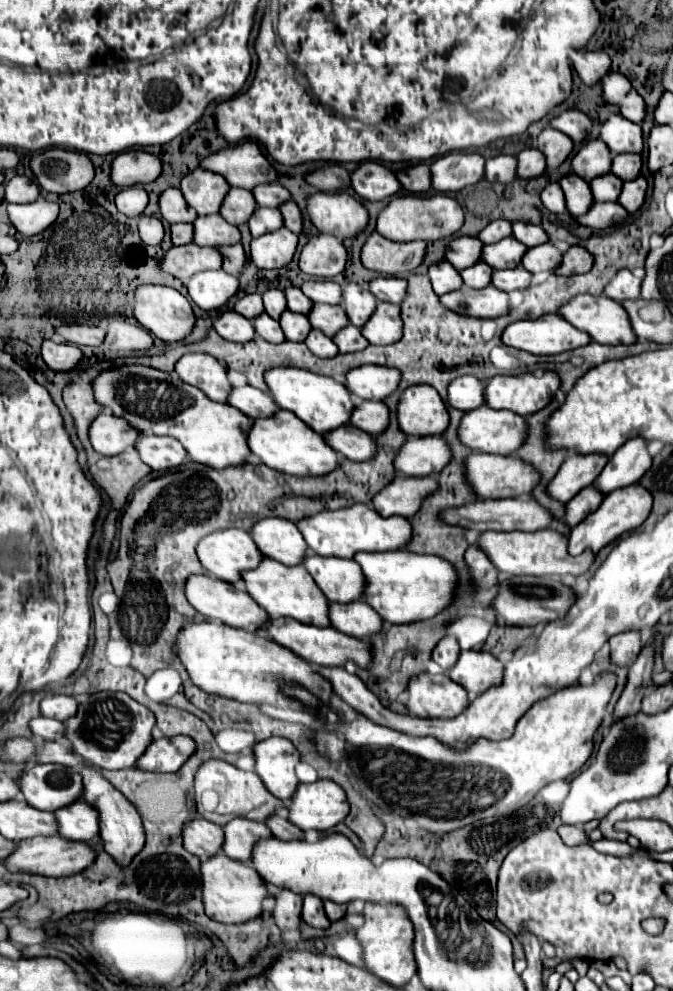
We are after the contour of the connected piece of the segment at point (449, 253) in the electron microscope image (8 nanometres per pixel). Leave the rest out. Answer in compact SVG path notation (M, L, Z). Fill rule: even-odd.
M459 236L459 238L453 238L447 248L445 248L445 258L447 262L457 268L457 270L463 270L465 266L471 266L473 262L479 260L481 256L481 246L483 242L473 238L473 236Z

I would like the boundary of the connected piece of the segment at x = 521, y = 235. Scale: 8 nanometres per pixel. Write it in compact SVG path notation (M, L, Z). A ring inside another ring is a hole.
M511 222L511 230L513 230L513 238L523 242L527 248L547 242L545 230L541 226L531 224L531 222Z

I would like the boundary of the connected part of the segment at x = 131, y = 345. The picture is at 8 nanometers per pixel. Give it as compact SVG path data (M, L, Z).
M113 320L107 326L107 334L105 334L103 346L109 348L109 350L115 350L119 354L129 354L129 352L151 348L153 346L153 338L141 326L129 324L125 320Z

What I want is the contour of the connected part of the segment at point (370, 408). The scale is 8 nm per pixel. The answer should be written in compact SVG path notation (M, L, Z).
M361 400L353 406L349 422L353 426L357 426L359 430L375 436L375 434L381 434L387 428L389 410L379 400Z

